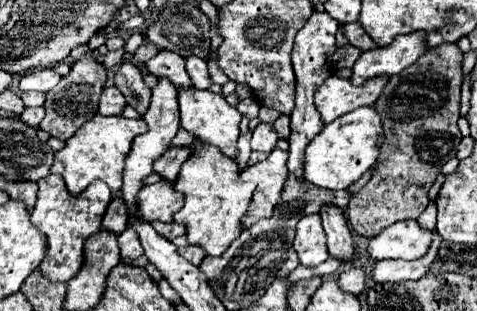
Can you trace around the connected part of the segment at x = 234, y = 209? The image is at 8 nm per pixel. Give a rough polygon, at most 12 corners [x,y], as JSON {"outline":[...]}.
{"outline":[[191,144],[173,188],[189,244],[219,256],[255,184],[217,146]]}

